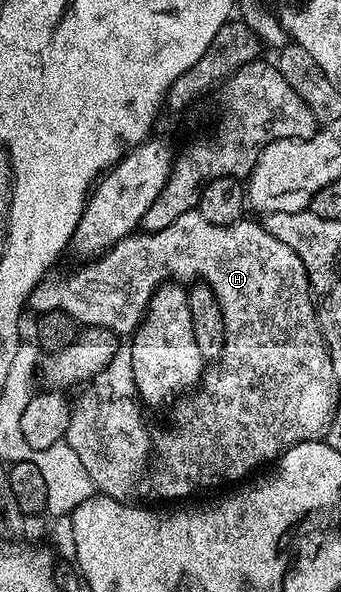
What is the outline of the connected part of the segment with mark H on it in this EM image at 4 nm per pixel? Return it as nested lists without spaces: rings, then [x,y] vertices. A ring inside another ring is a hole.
[[[197,210],[179,216],[170,222],[166,230],[157,232],[137,231],[131,236],[122,238],[115,246],[102,256],[95,257],[85,268],[77,270],[73,276],[63,280],[57,274],[49,275],[41,280],[30,294],[27,307],[37,314],[62,310],[73,317],[77,325],[89,328],[107,328],[117,334],[131,334],[144,320],[144,312],[152,293],[165,282],[196,282],[209,284],[222,306],[222,314],[226,318],[226,341],[228,346],[236,342],[244,342],[246,334],[256,334],[256,326],[268,324],[266,320],[282,322],[280,316],[286,312],[302,310],[302,278],[308,278],[302,266],[302,258],[286,246],[286,242],[278,242],[274,234],[264,229],[263,223],[243,218],[232,225],[215,225],[203,218]]]

